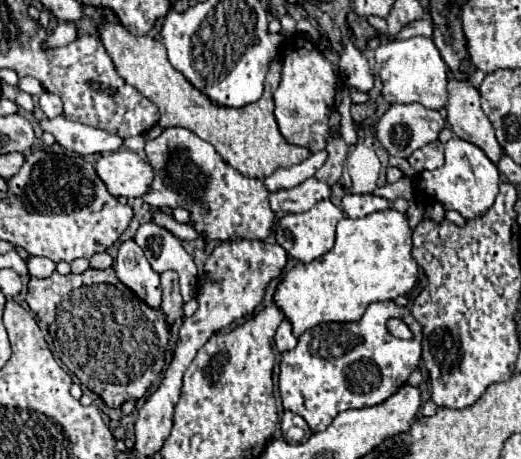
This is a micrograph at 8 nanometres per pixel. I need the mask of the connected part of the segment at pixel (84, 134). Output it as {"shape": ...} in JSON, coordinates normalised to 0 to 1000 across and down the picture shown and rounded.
{"shape":[[[121,253],[106,261],[75,261],[75,275],[86,288],[98,288],[113,309],[125,309],[125,327],[148,331],[155,340],[167,336],[194,336],[194,331],[221,331],[232,322],[236,305],[225,292],[209,292],[190,279],[163,275],[155,266],[129,261]]]}

